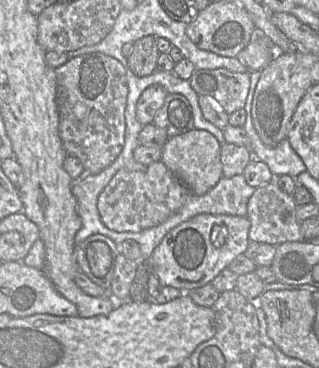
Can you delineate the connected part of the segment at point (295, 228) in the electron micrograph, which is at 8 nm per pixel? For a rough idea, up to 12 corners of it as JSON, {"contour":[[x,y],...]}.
{"contour":[[274,181],[248,200],[251,242],[303,241],[297,204]]}

